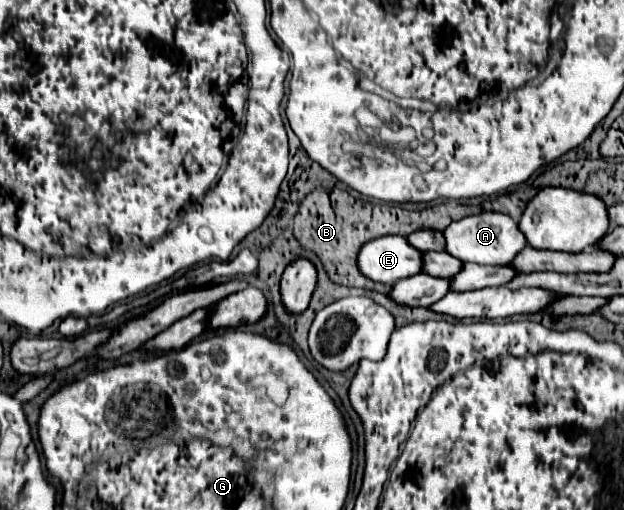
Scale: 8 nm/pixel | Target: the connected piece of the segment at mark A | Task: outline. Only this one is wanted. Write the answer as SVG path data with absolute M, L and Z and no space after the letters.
M482 211L478 215L464 217L460 221L450 223L444 229L446 251L458 257L464 263L480 263L480 265L508 265L514 257L526 247L526 237L522 237L518 223L504 213Z

